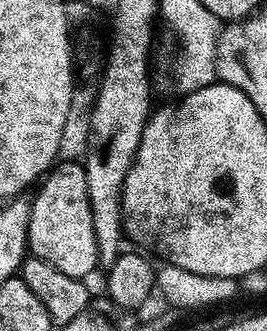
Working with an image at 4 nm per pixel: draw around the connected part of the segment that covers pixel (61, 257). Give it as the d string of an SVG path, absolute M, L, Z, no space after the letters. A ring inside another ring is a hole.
M57 162L43 176L35 191L36 196L30 199L28 251L37 259L50 261L50 265L66 273L66 277L87 280L88 274L97 270L100 258L98 241L94 237L94 221L90 221L90 197L83 162Z

